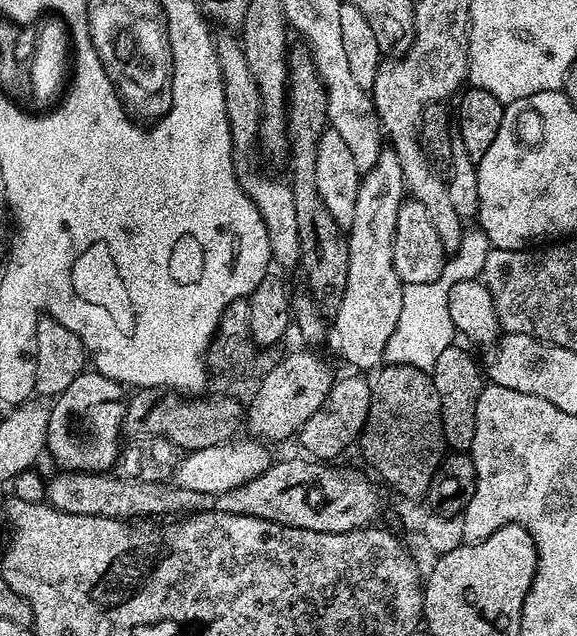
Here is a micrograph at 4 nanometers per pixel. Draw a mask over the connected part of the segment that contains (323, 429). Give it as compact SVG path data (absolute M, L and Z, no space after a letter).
M360 373L340 376L333 382L322 407L306 421L298 434L298 442L304 447L303 452L313 460L332 461L351 442L359 438L364 429L366 415L372 402L371 380Z

